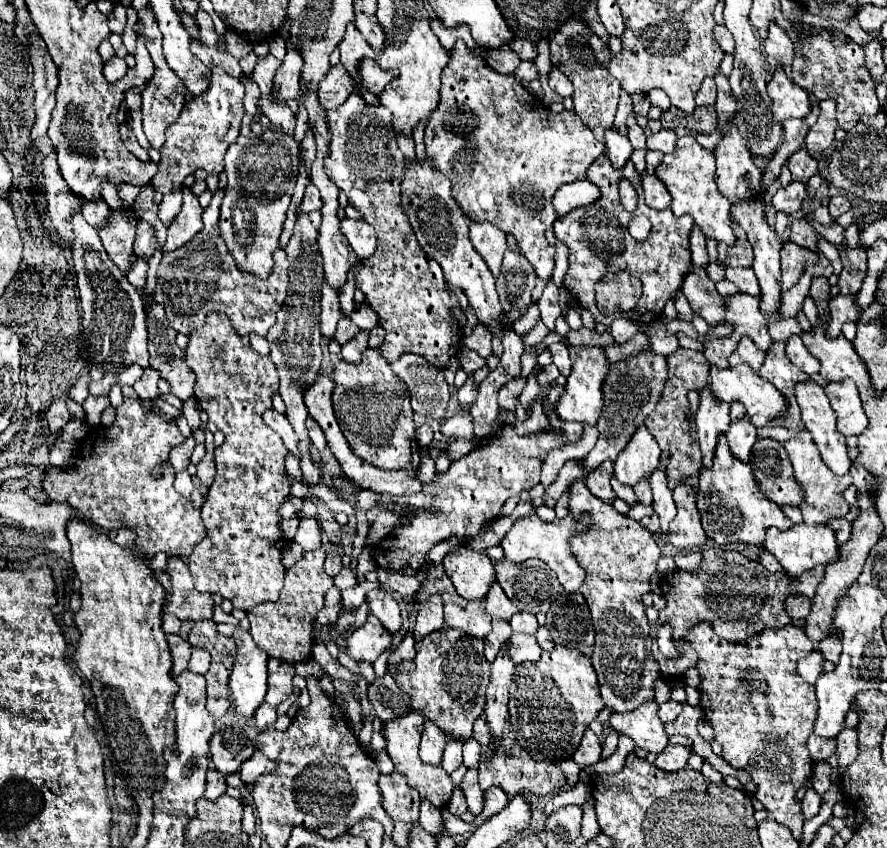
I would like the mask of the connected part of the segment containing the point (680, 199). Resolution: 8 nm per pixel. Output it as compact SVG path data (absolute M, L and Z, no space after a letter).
M681 137L677 141L675 153L669 153L663 157L663 163L657 167L657 177L667 185L673 201L671 211L675 217L681 217L683 213L689 213L695 219L695 225L705 233L705 237L733 245L735 233L731 231L731 203L729 199L719 191L715 183L715 155L707 149L703 149L693 137Z

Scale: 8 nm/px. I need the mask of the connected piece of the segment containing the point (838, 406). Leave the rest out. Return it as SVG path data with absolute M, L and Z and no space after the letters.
M851 379L829 383L825 387L825 393L837 413L837 429L845 437L861 435L867 429L867 417L863 413L855 383L851 383Z

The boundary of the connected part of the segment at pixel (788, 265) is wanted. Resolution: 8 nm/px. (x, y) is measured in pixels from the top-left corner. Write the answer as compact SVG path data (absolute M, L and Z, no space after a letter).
M785 243L781 247L781 289L787 291L791 289L799 275L803 273L803 263L807 263L807 259L815 259L815 255L807 255L807 251L799 251L799 247L795 247L793 243Z

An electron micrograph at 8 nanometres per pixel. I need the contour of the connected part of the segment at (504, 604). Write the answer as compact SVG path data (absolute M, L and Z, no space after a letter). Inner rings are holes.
M495 583L495 587L491 587L491 591L487 593L487 597L485 597L485 611L491 617L503 619L503 621L509 621L511 615L519 613L519 609L513 605L513 601L509 601L509 597L503 593L499 583Z

